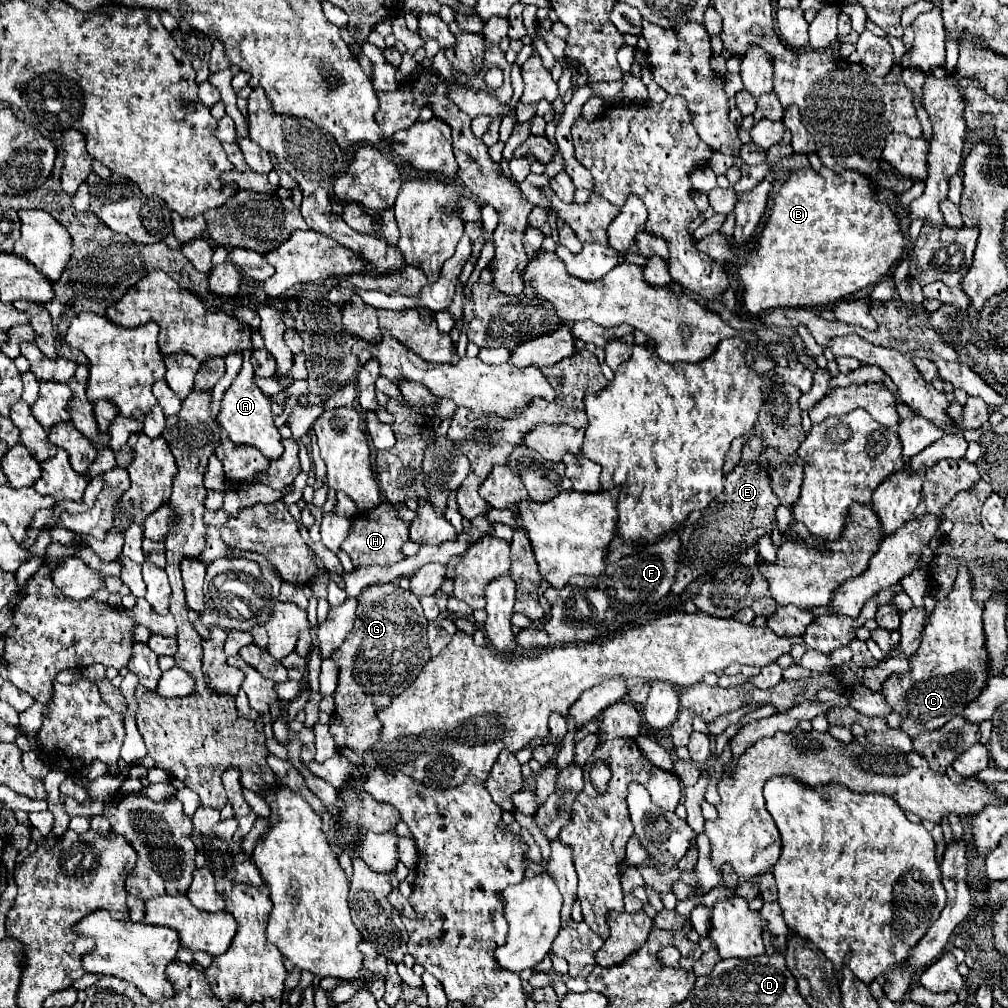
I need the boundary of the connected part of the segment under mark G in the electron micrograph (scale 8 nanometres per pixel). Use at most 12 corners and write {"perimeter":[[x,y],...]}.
{"perimeter":[[358,595],[338,665],[330,733],[360,765],[376,711],[430,661],[418,597]]}

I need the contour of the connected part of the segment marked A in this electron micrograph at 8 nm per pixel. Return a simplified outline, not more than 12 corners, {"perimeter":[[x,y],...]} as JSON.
{"perimeter":[[251,347],[222,397],[220,425],[234,445],[284,453],[268,397],[256,387]]}

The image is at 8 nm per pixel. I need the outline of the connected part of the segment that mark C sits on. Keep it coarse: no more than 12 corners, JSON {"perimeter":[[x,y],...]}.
{"perimeter":[[968,569],[936,603],[910,673],[882,685],[912,739],[988,679]]}

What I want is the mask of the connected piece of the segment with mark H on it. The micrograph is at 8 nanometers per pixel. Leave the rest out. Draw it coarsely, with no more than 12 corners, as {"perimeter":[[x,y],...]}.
{"perimeter":[[390,501],[364,511],[340,549],[354,565],[404,559],[410,525]]}

